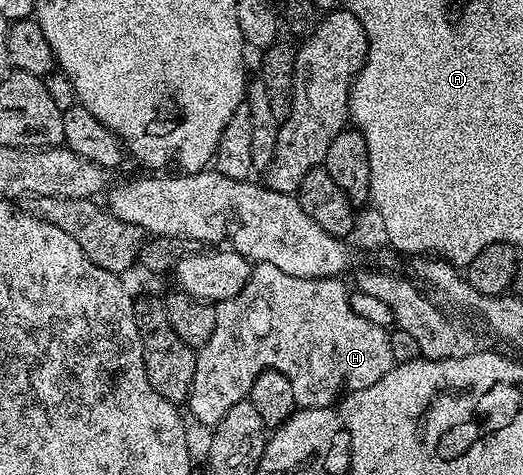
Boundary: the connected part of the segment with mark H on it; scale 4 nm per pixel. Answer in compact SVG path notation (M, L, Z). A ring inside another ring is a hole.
M255 263L242 292L230 300L215 303L214 333L204 346L196 350L194 380L190 384L186 409L202 425L215 428L234 404L247 399L249 387L246 378L244 382L244 366L277 370L286 376L300 408L330 406L345 392L370 388L374 380L382 380L394 365L390 356L389 331L378 328L378 324L369 324L355 314L348 299L349 287L344 287L340 281L339 277L286 276L286 272L274 268L274 264Z

